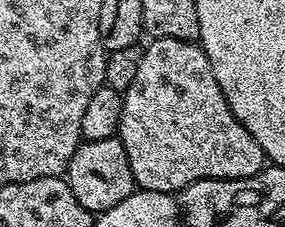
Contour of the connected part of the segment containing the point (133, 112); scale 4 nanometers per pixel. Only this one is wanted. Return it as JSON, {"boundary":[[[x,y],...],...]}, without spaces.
{"boundary":[[[162,36],[148,42],[141,53],[135,82],[123,93],[119,129],[134,185],[146,192],[178,192],[200,180],[242,180],[259,174],[267,164],[265,151],[227,106],[227,98],[219,90],[215,74],[211,74],[211,62],[200,43]]]}

